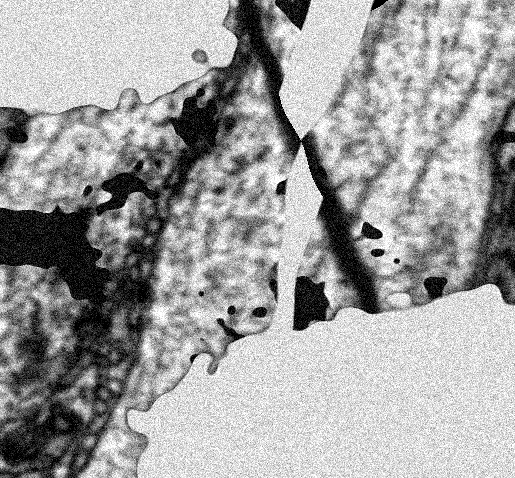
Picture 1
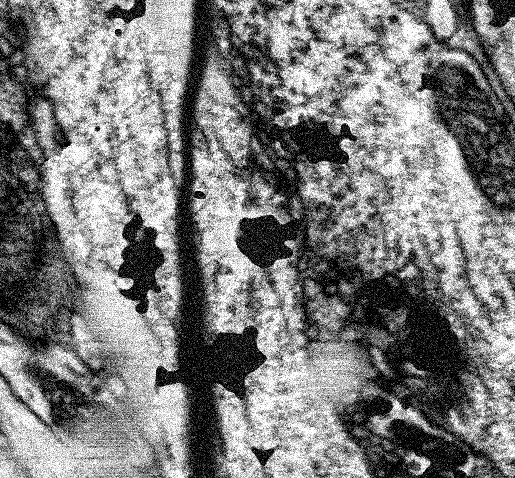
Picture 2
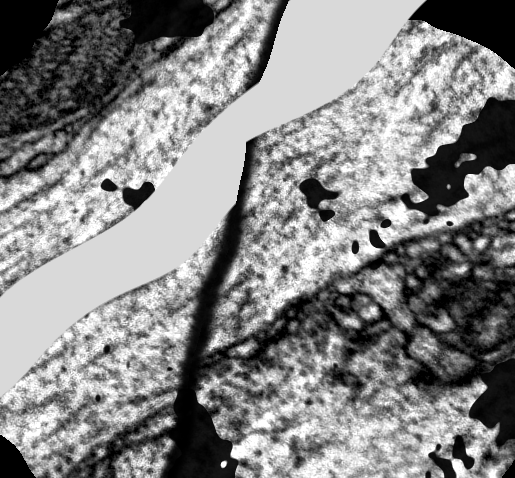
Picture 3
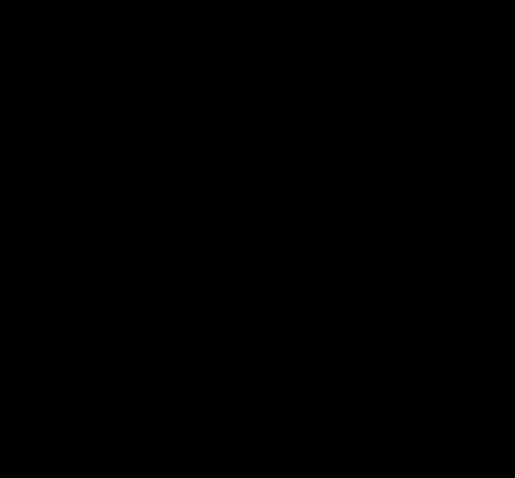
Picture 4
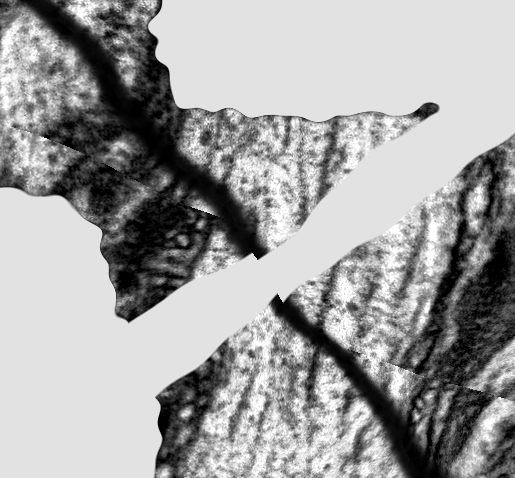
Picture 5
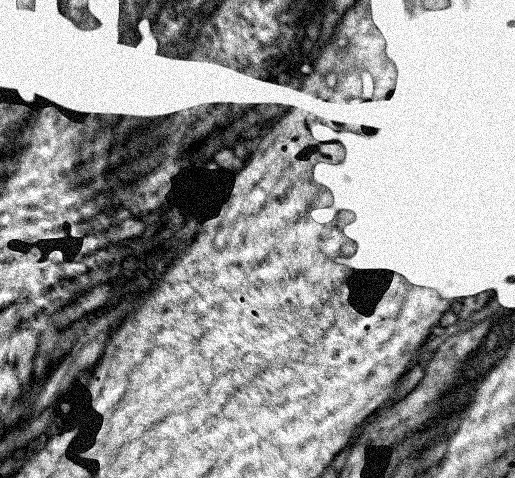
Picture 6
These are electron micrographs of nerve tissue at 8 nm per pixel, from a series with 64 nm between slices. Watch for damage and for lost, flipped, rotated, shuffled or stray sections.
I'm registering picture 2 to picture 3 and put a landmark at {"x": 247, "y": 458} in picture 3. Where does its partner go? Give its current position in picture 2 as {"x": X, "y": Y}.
{"x": 350, "y": 87}

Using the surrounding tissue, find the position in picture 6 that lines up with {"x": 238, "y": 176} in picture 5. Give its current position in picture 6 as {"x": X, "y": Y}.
{"x": 217, "y": 321}

